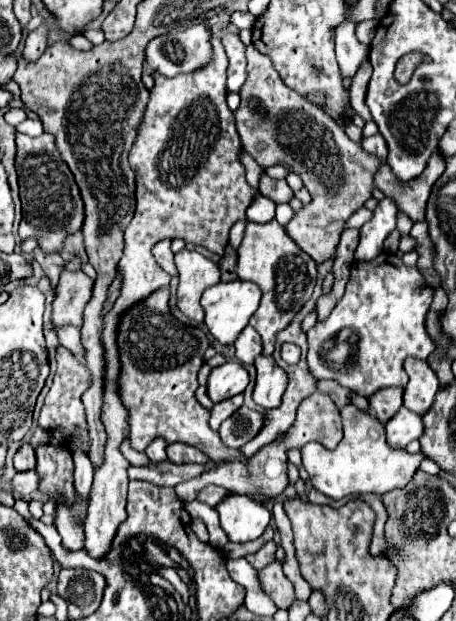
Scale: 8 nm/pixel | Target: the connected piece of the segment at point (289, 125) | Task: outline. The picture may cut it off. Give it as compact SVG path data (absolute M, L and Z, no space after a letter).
M254 46L246 48L246 58L248 78L240 90L242 102L234 112L240 142L258 166L268 168L282 164L302 178L306 190L312 194L312 202L296 212L284 228L298 248L320 264L336 252L344 222L370 198L374 188L372 176L380 166L380 160L366 154L360 144L352 142L342 126L318 106L286 88L272 62Z

